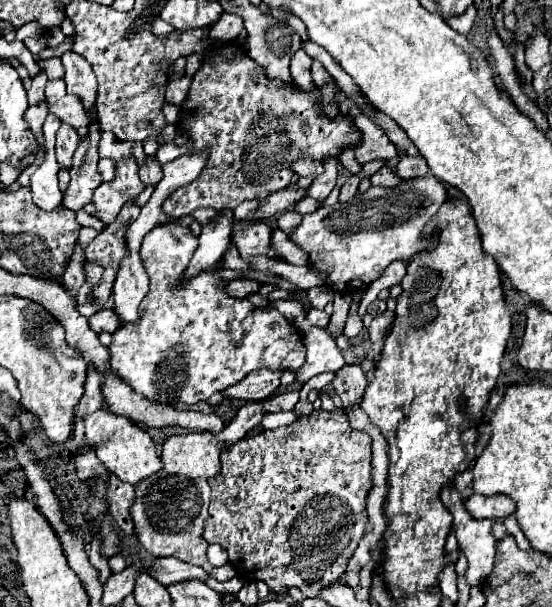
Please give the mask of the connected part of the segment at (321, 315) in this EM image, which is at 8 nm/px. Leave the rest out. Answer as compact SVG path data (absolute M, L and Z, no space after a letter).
M311 308L307 312L307 320L313 324L313 326L319 326L319 328L327 328L329 324L329 316L323 312L323 310L317 310L317 308Z

